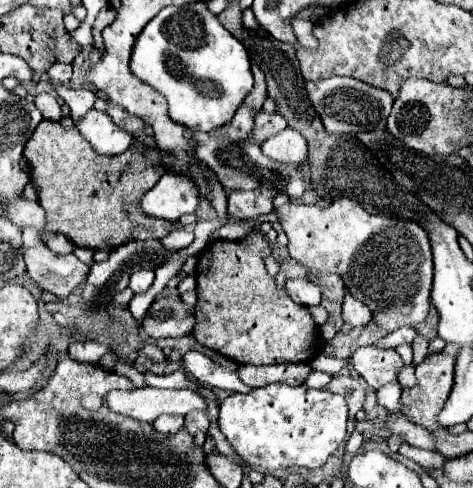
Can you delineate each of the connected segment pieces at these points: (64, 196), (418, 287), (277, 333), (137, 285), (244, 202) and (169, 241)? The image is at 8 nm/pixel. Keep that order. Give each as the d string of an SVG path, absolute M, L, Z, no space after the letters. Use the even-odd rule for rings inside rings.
M42 120L26 142L24 156L30 164L30 180L38 188L38 202L46 210L44 236L64 234L74 246L92 250L114 250L130 240L168 236L172 222L150 218L136 208L136 202L164 174L158 150L146 152L144 146L140 148L140 142L134 142L120 158L98 156L76 126L64 128L60 122ZM112 160L120 166L118 188L106 182L104 168Z
M340 198L328 208L288 202L276 208L276 214L282 230L286 226L290 256L312 274L340 274L352 296L372 310L380 328L412 326L426 318L434 262L428 234L416 222L368 214L352 198Z
M252 232L248 234L244 240L238 240L238 242L228 242L228 240L218 240L218 242L212 242L208 248L206 248L206 256L200 256L198 260L198 270L196 270L196 290L198 290L198 302L196 302L196 328L194 328L194 338L206 346L206 348L212 348L216 350L218 354L234 360L236 364L280 364L280 362L310 362L322 348L322 340L320 340L320 334L318 334L318 326L316 322L312 320L310 312L306 306L300 306L296 304L288 294L286 294L286 288L280 288L274 280L274 276L270 276L266 272L266 266L264 266L264 256L270 254L270 246L268 242L264 240L264 236L260 232Z
M138 270L130 276L130 288L140 294L140 292L146 292L154 282L154 272L152 270Z
M238 190L232 192L228 198L228 214L234 216L236 220L250 220L254 216L270 214L270 212L272 212L272 198L260 192Z
M180 228L180 230L172 230L168 238L162 240L162 244L170 250L180 250L186 248L194 242L194 232L190 228Z

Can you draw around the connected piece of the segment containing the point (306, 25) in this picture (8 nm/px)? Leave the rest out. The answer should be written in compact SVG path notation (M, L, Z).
M292 18L292 30L294 36L298 38L300 46L304 48L316 48L316 38L312 36L312 22L310 20L300 20L300 18Z

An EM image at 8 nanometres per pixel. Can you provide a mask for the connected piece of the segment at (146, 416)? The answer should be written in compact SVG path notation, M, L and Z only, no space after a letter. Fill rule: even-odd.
M112 390L106 396L106 404L112 412L130 416L144 422L154 422L160 414L186 416L192 410L206 410L206 400L192 390Z

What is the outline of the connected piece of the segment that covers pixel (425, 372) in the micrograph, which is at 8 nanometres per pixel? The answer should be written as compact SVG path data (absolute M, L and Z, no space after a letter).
M444 352L428 354L424 362L416 366L416 386L404 388L402 392L402 412L410 422L424 426L430 432L436 430L436 416L442 410L446 398L450 396L450 390L454 384L454 368L456 368L454 356L448 356Z

